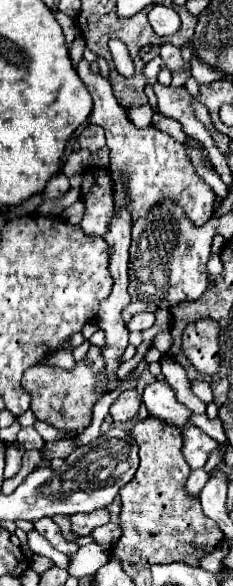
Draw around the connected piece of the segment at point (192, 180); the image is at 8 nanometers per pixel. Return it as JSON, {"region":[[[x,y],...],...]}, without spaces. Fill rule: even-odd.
{"region":[[[86,60],[80,62],[78,74],[82,82],[86,84],[92,100],[94,100],[94,110],[90,116],[92,124],[100,124],[106,130],[106,144],[110,148],[110,176],[114,180],[114,206],[126,208],[132,216],[132,222],[138,218],[146,216],[156,204],[162,204],[166,200],[174,202],[180,206],[186,214],[186,218],[194,226],[204,226],[212,218],[216,194],[212,188],[204,182],[204,178],[196,172],[186,146],[166,132],[148,126],[148,128],[138,128],[128,120],[128,114],[120,104],[116,102],[112,94],[112,86],[106,78],[100,74],[90,72],[90,66]],[[126,178],[126,184],[122,182]]]}

